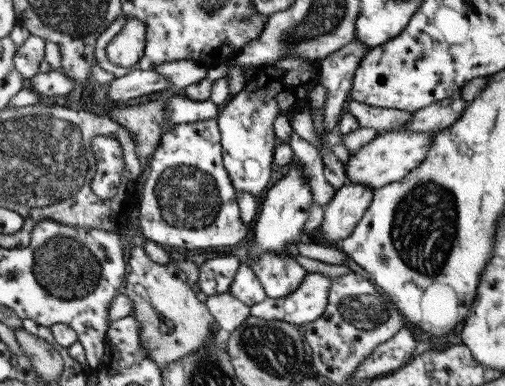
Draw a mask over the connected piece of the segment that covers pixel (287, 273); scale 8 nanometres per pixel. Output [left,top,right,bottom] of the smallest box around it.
[245,254,307,298]

